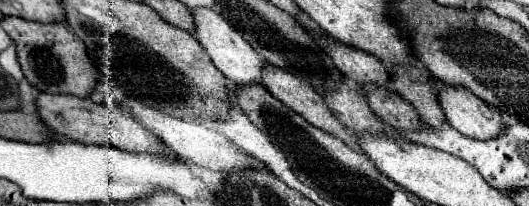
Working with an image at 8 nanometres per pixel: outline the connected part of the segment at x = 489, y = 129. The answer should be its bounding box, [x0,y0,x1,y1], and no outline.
[438,86,502,140]

